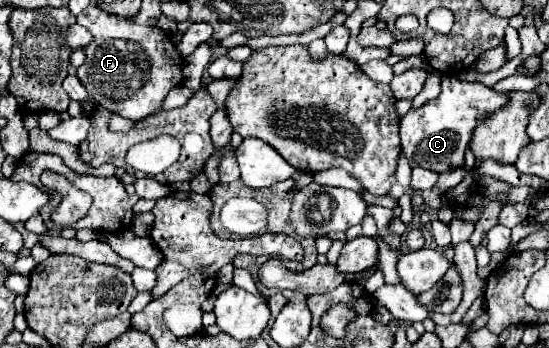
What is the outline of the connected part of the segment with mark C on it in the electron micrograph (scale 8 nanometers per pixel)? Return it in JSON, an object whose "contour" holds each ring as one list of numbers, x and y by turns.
{"contour":[[443,75,441,95,425,103,421,109,411,109,401,119,401,147,411,167,423,167,435,173,449,173,463,167,465,149,473,139,473,131,487,115,509,105,509,91,495,91,483,83,461,81,457,75]]}

